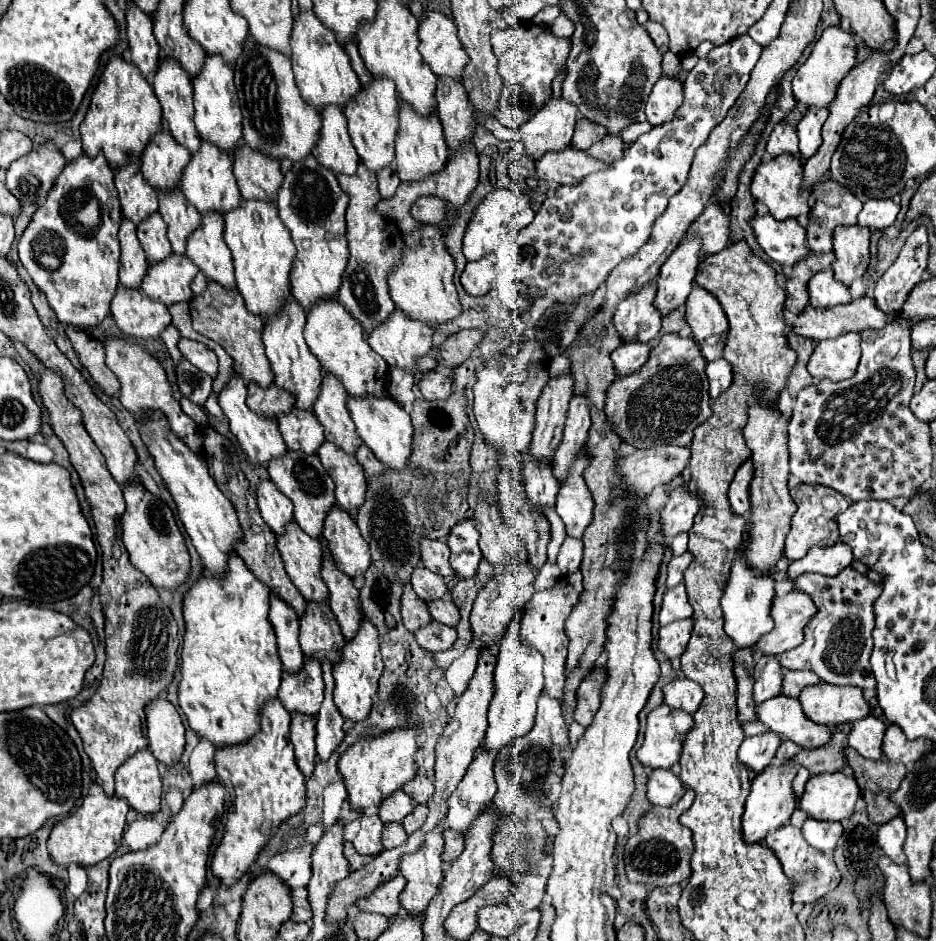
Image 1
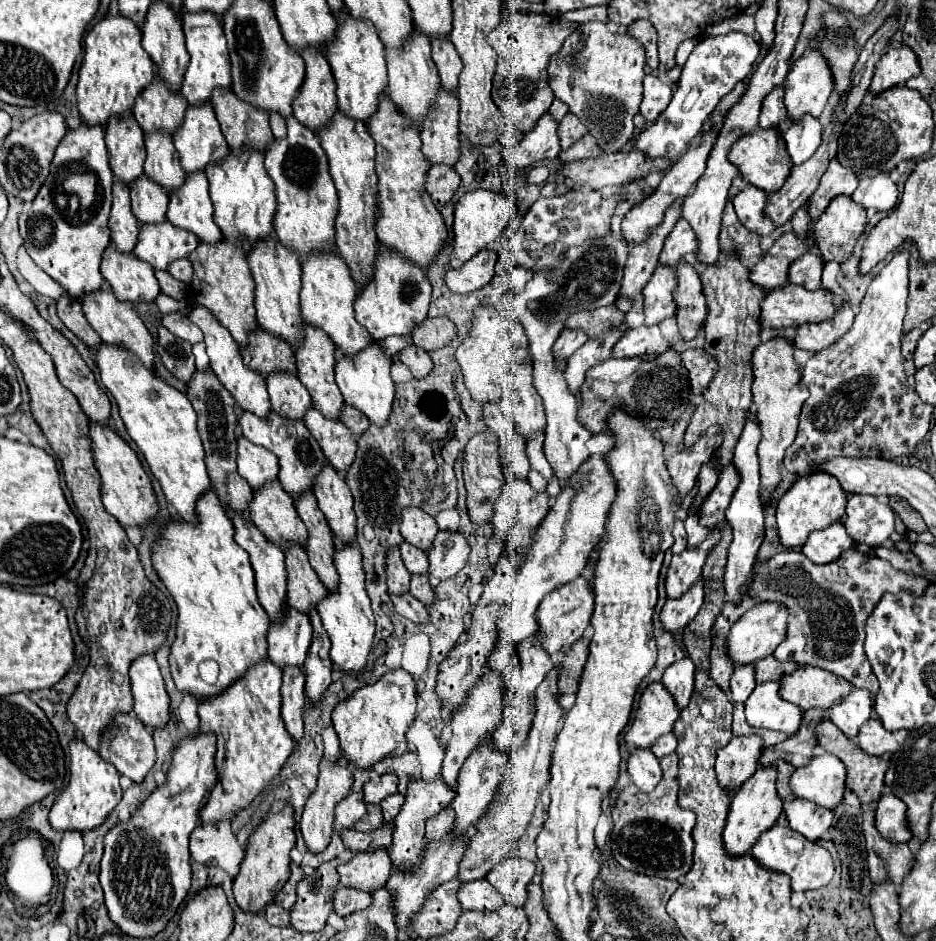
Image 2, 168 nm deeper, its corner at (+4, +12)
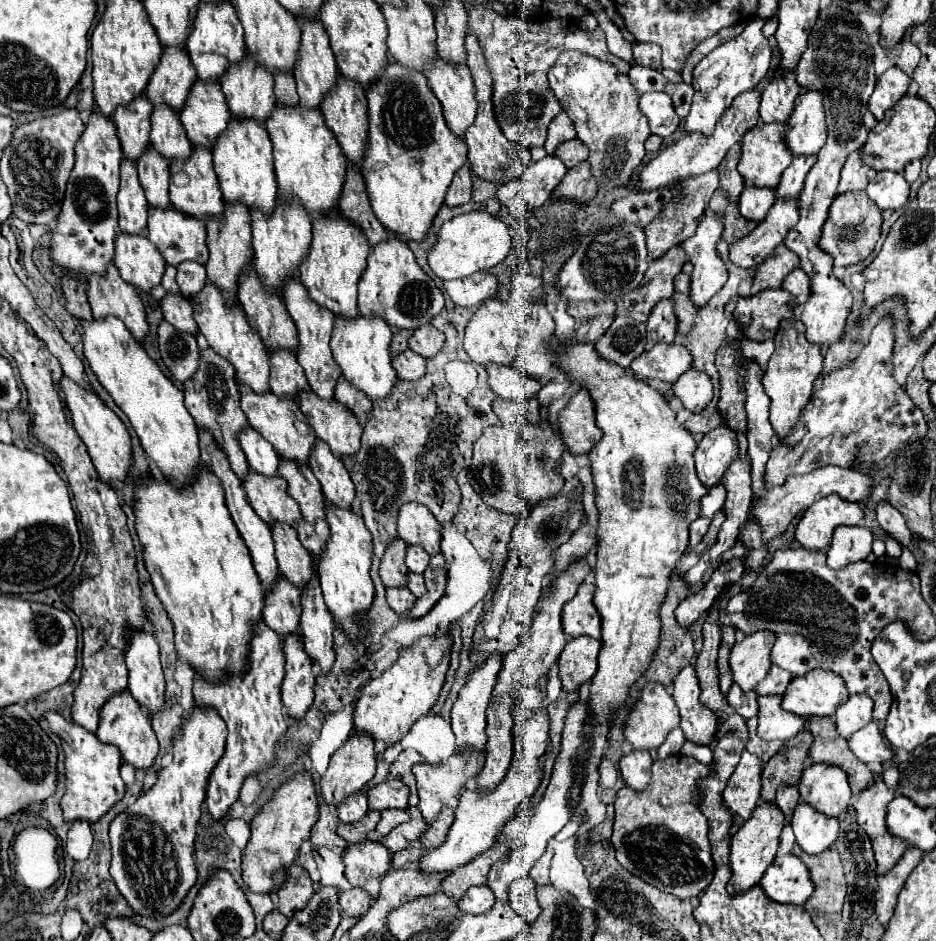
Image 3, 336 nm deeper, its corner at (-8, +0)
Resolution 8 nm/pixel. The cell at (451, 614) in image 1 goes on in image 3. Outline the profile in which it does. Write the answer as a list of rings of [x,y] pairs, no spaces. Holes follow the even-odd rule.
[[[409,572],[409,578],[407,578],[407,588],[417,596],[417,598],[421,598],[421,596],[425,596],[427,594],[427,588],[425,588],[425,580],[423,580],[423,576],[421,574],[411,574]]]

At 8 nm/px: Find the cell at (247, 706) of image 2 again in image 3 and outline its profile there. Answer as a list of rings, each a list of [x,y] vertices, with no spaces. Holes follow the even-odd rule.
[[[259,622],[255,642],[251,642],[251,660],[247,672],[243,676],[235,676],[235,680],[223,680],[223,684],[207,684],[195,676],[193,696],[195,704],[201,708],[213,708],[227,724],[229,736],[225,754],[209,776],[207,786],[207,810],[213,820],[223,820],[233,802],[237,802],[241,786],[245,778],[257,776],[261,772],[271,770],[277,764],[275,746],[281,738],[285,738],[289,722],[285,716],[285,708],[281,702],[281,684],[285,678],[285,654],[283,644],[275,632]]]

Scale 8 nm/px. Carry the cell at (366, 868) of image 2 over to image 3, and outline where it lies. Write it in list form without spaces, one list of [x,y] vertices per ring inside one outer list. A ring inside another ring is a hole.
[[[365,840],[363,848],[347,848],[343,852],[345,878],[351,886],[363,888],[367,880],[381,878],[391,870],[391,852],[373,840]]]

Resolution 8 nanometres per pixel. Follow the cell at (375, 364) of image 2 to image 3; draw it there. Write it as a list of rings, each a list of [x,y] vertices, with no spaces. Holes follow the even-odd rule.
[[[357,316],[355,320],[335,320],[335,336],[331,336],[333,358],[345,380],[361,390],[373,404],[385,400],[397,382],[397,372],[391,366],[389,354],[391,338],[393,332],[385,320],[363,320],[363,316]]]

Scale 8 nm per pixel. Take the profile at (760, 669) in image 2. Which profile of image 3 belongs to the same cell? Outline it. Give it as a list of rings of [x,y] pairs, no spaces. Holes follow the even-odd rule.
[[[773,666],[773,668],[769,670],[767,678],[765,678],[763,682],[757,684],[755,692],[757,692],[759,696],[767,696],[767,694],[783,694],[783,692],[787,690],[787,686],[789,686],[791,680],[793,680],[793,676],[791,676],[787,670],[779,668],[779,666]]]

